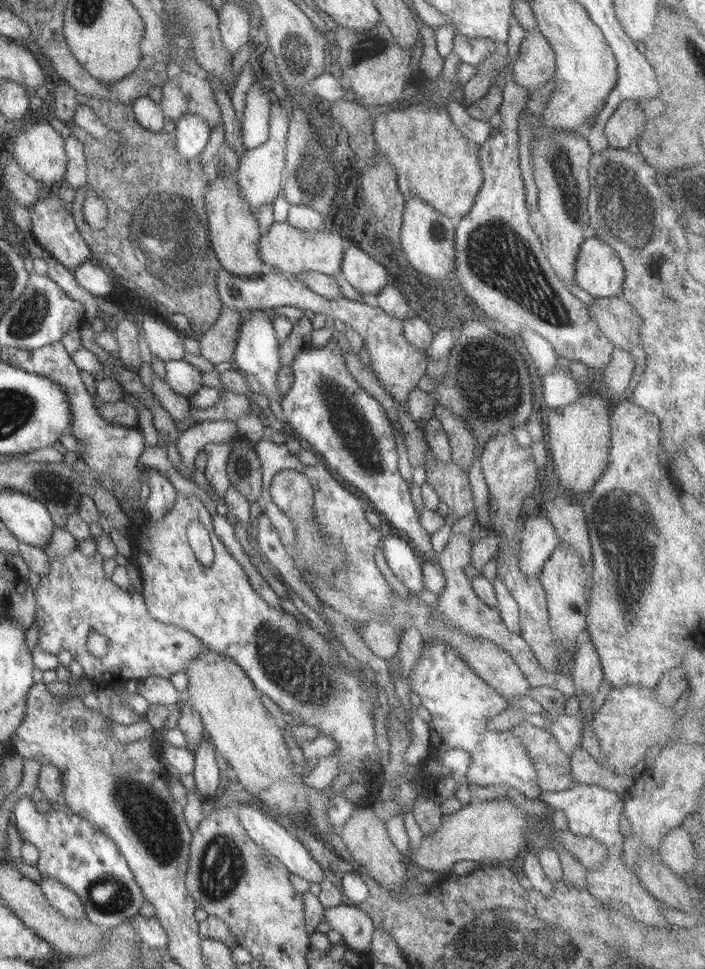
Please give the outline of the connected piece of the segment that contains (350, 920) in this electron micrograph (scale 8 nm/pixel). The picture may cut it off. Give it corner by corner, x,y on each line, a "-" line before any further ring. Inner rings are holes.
341,905
324,908
323,913
323,921
328,923
331,930
336,930
336,932
342,935
346,946
358,952
368,953
371,948
372,938
376,929
372,918
370,918
366,911
361,907
356,908
355,906

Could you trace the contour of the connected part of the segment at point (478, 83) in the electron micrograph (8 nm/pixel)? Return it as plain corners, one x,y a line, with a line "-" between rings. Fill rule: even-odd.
499,44
499,48
490,53
480,65
477,66
478,71
468,82
463,83
464,98
460,103
465,107
482,100
482,98
489,92
490,88
495,84
496,72
503,70
506,66
507,46
506,44

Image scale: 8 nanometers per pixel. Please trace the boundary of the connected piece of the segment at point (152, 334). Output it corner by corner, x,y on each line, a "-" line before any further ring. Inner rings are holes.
146,316
144,320
137,320
139,328
143,328
148,347
152,355
163,361
182,360
186,356
184,338
178,334
176,328
156,320
154,316

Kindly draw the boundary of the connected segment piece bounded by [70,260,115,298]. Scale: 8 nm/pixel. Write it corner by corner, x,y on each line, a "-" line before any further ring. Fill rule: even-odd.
93,260
84,262
76,268
70,270
76,278
76,282
88,290
90,294
103,298
106,294
111,294
114,288
114,280
110,279
104,269

